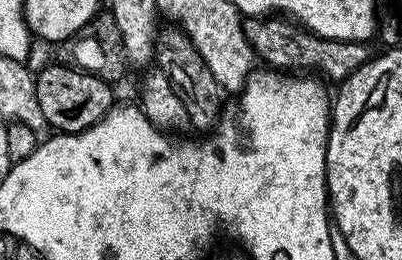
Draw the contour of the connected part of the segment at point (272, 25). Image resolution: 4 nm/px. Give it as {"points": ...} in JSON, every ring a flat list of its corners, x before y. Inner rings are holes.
{"points":[[246,16,243,17,242,27,248,44,261,61,262,58,266,61,263,63,267,67,283,72,313,72,323,79,331,78,334,84,345,82,352,72,372,57,371,47,365,42,320,38,286,16]]}

